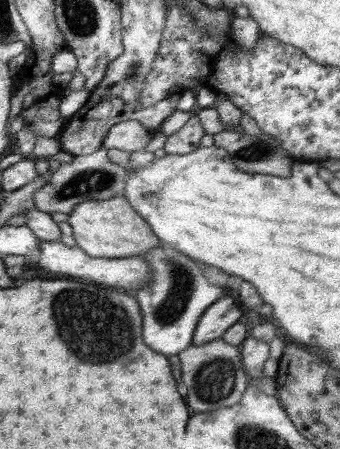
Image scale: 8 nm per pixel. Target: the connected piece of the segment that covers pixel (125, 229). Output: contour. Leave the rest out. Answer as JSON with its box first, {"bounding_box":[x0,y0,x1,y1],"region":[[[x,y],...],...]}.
{"bounding_box":[68,195,161,258],"region":[[[119,195],[109,200],[80,202],[74,206],[68,221],[73,229],[76,246],[94,258],[128,258],[145,255],[161,242],[147,221]]]}

